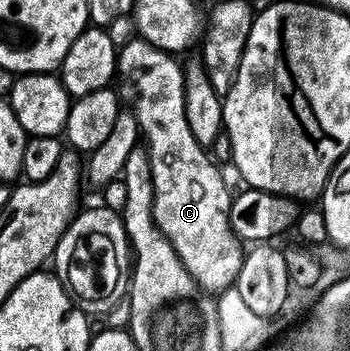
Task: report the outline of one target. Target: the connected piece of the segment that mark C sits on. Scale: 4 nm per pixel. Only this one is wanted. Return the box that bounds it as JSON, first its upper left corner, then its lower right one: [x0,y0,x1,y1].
[115,39,246,295]

